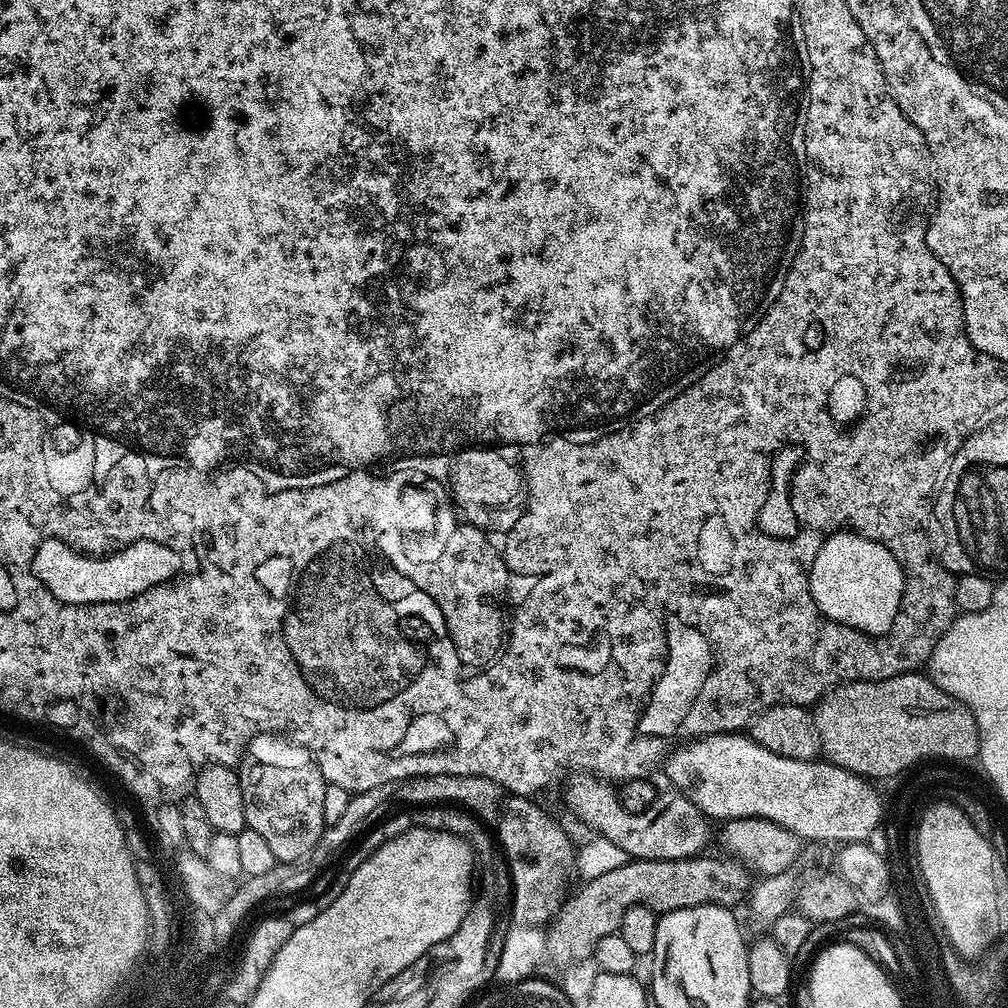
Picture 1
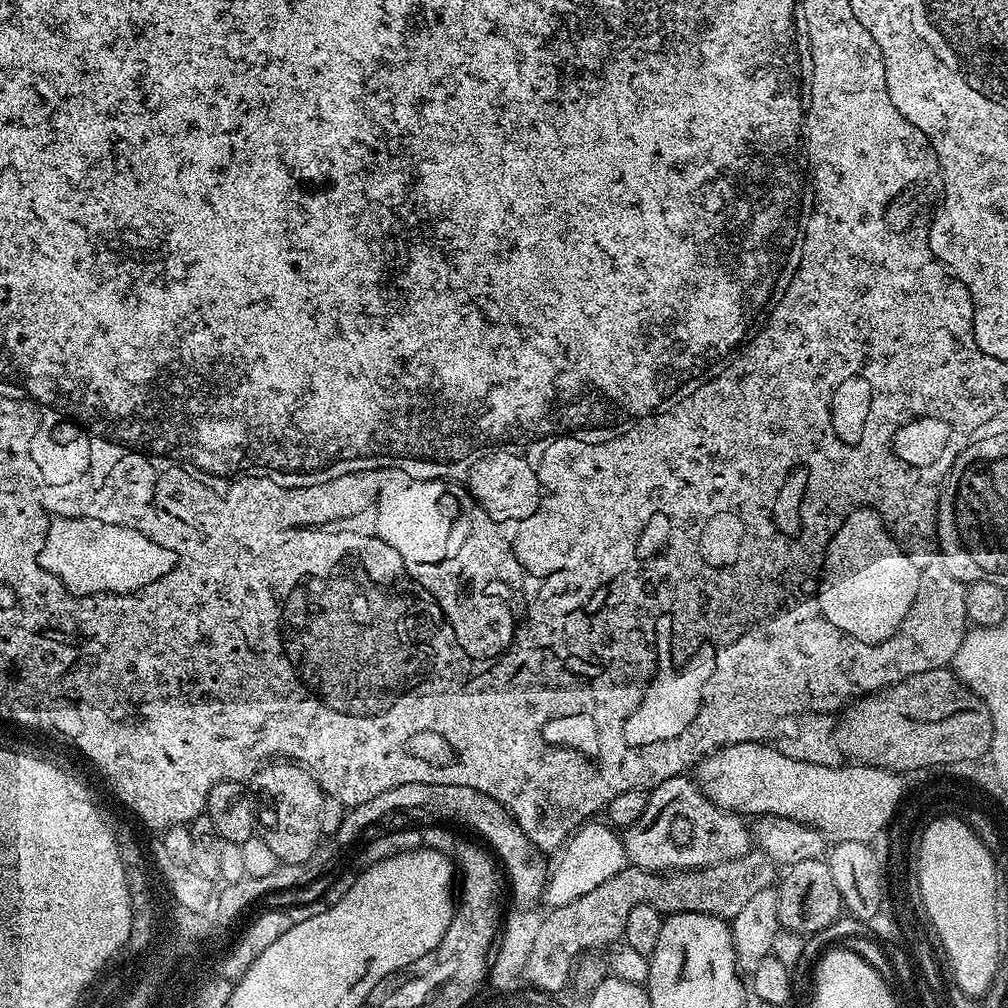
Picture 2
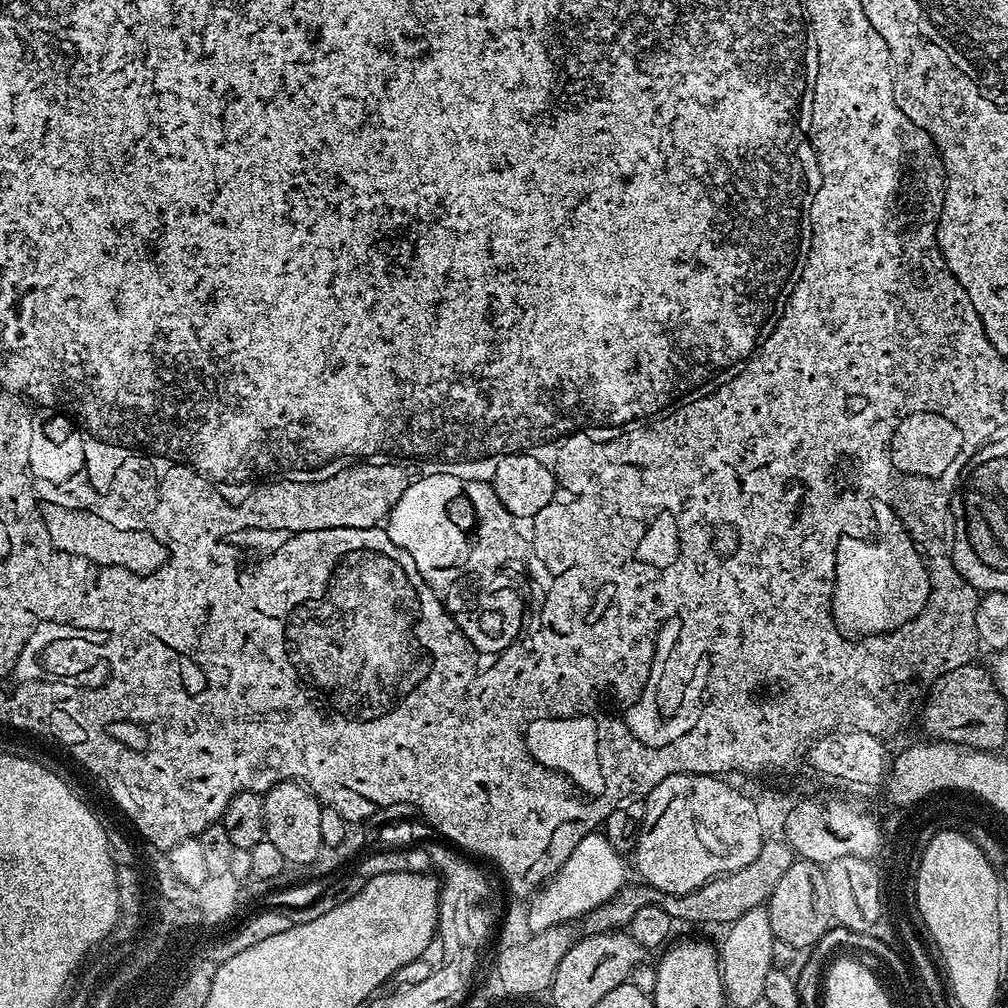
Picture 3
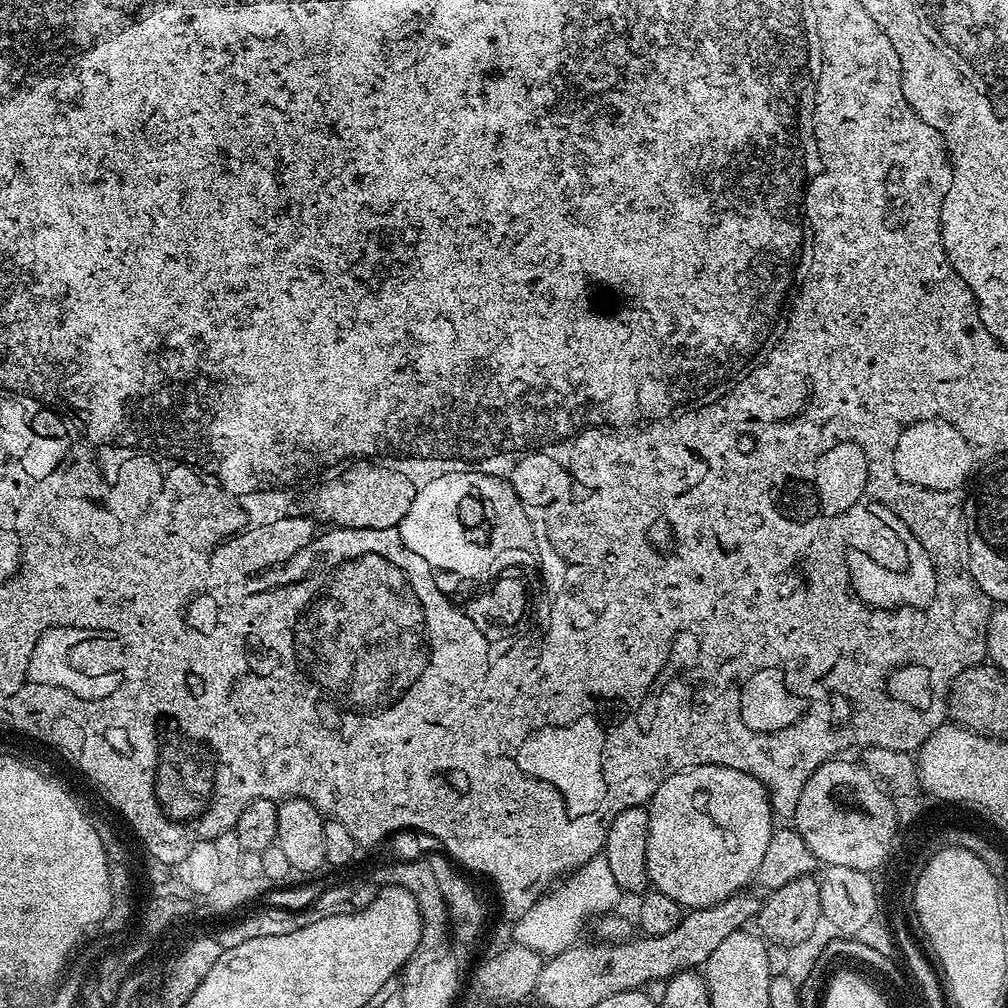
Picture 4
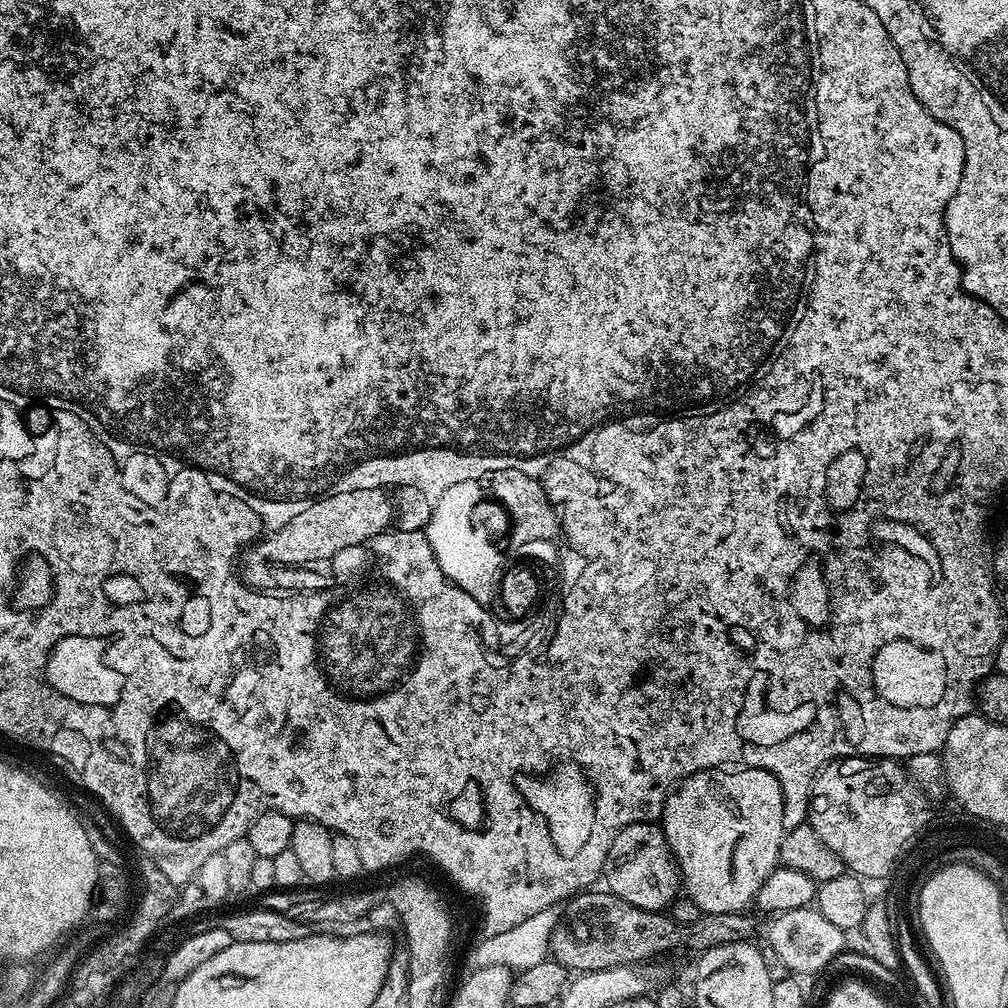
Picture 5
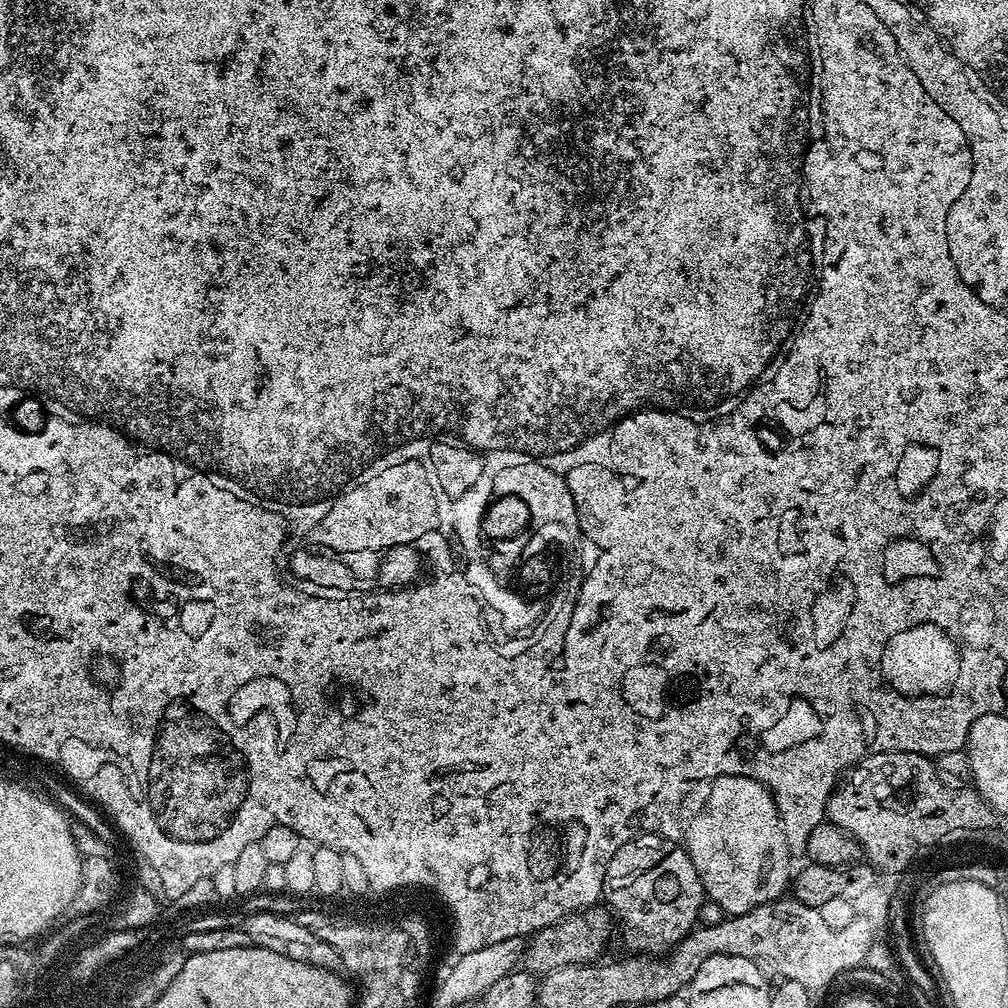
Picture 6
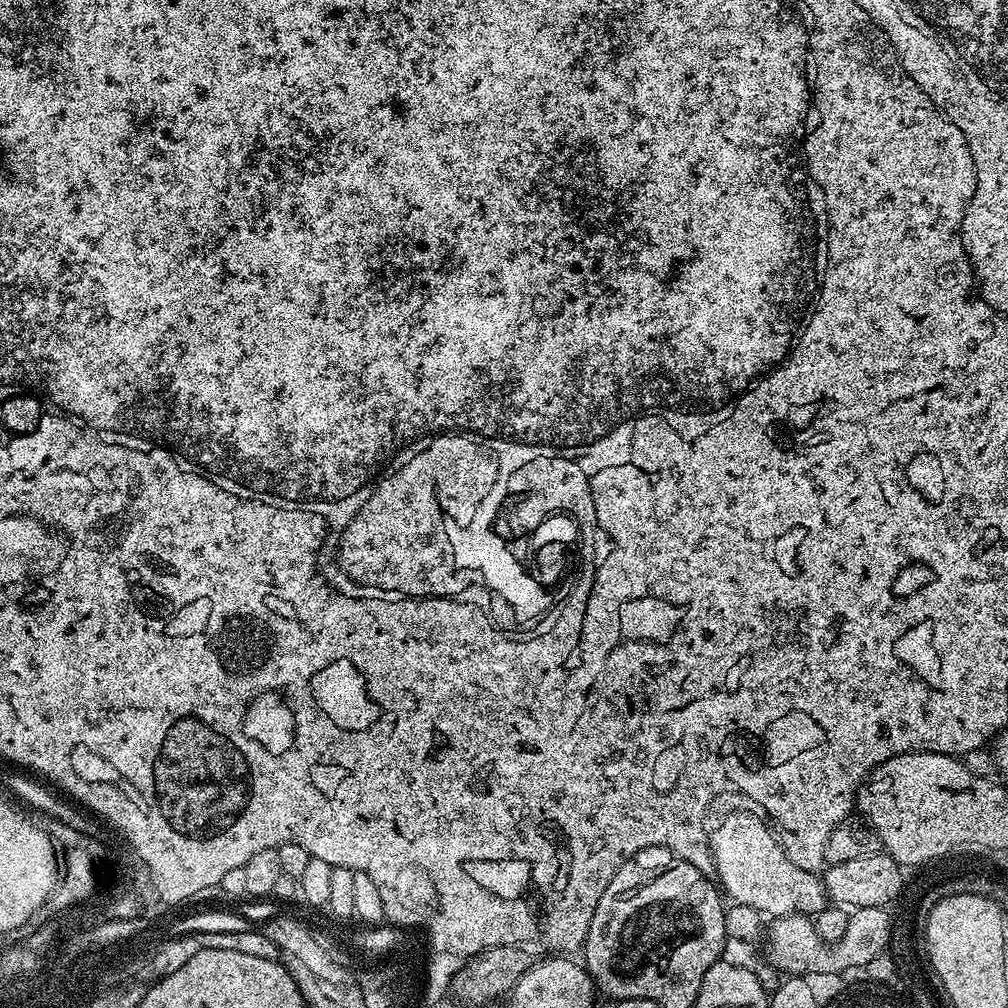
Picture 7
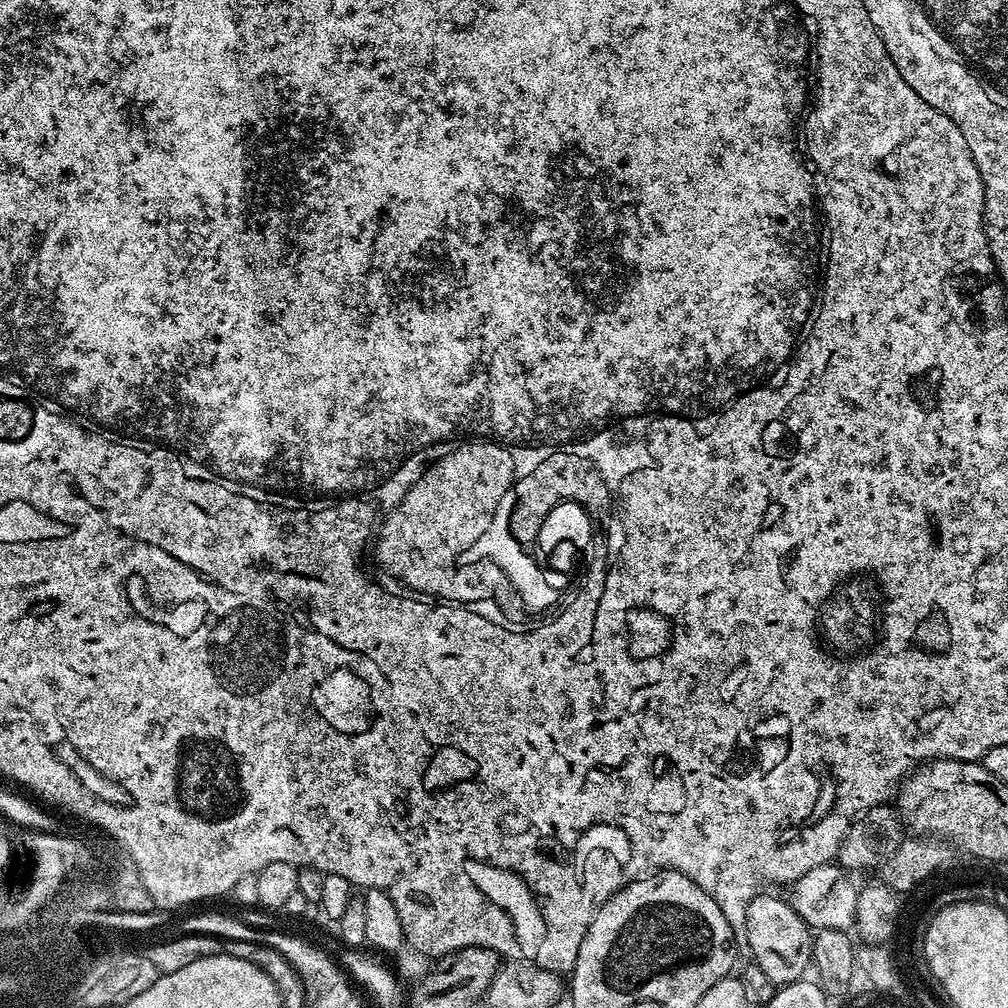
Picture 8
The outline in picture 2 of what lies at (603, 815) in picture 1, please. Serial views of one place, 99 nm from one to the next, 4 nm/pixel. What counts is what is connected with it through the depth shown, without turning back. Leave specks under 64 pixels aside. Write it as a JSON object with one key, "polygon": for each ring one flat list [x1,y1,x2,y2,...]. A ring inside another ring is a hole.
{"polygon":[[681,774,648,792,648,805,642,818,623,829,622,839,631,867,647,872,679,874,748,853,754,841,749,825,744,823,743,815,725,812,703,796,695,779]]}

